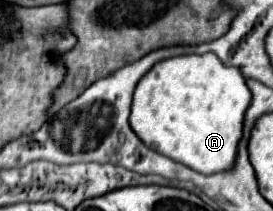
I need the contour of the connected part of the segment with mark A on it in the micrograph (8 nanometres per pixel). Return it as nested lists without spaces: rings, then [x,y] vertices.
[[[214,53],[180,55],[162,59],[140,79],[134,89],[130,127],[150,149],[212,175],[232,167],[248,105],[250,89],[238,67],[220,63]]]

